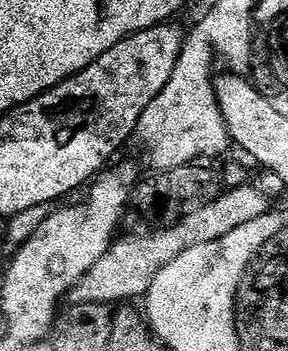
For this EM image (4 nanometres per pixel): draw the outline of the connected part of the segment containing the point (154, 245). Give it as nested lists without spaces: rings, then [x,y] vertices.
[[[252,182],[240,184],[238,188],[222,191],[215,202],[207,202],[203,210],[195,210],[195,214],[187,214],[177,224],[169,228],[149,230],[146,236],[129,236],[118,239],[108,254],[99,258],[95,266],[68,293],[70,305],[75,304],[107,304],[133,302],[133,299],[144,297],[149,291],[151,282],[167,266],[167,262],[175,262],[183,250],[191,250],[191,246],[203,246],[203,242],[215,242],[219,238],[227,238],[231,230],[239,230],[239,226],[247,226],[247,222],[255,222],[255,218],[263,218],[271,210],[269,196]]]

